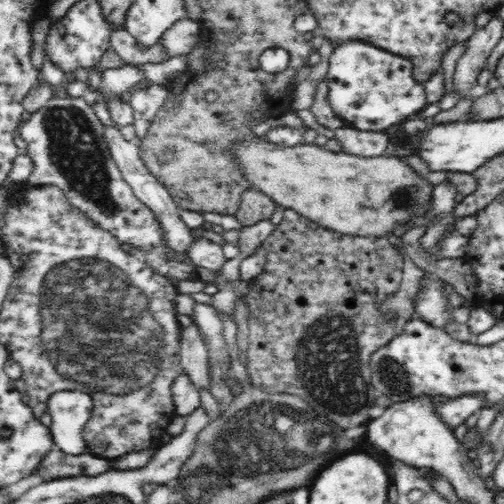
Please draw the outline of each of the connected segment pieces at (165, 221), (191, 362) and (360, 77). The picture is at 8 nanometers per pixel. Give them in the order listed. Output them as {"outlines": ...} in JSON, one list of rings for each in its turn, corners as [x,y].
{"outlines":[[[[117,126],[114,128],[104,127],[104,139],[109,148],[109,154],[112,155],[113,161],[122,173],[122,178],[132,187],[134,195],[158,217],[164,243],[174,249],[176,253],[186,254],[195,237],[195,232],[182,221],[181,210],[174,203],[175,196],[171,195],[168,189],[148,170],[141,159],[138,145],[135,142],[126,141]]],[[[194,322],[181,330],[180,356],[183,372],[190,377],[192,384],[198,389],[209,390],[207,347]]],[[[350,39],[336,45],[336,48],[332,51],[330,55],[330,60],[328,64],[326,83],[328,83],[328,101],[332,105],[332,111],[336,113],[342,120],[344,120],[347,125],[353,127],[354,129],[364,131],[364,132],[388,132],[389,128],[392,126],[403,125],[404,121],[411,116],[418,115],[422,113],[422,110],[429,104],[426,99],[426,92],[423,88],[422,83],[418,83],[413,76],[413,63],[404,58],[403,56],[397,55],[396,53],[388,52],[383,48],[378,48],[377,46],[371,45],[370,43],[365,43],[362,40]]]]}

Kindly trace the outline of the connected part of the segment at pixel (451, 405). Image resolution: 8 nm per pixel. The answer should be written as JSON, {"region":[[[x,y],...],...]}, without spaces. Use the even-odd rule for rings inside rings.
{"region":[[[462,394],[458,398],[441,400],[435,404],[435,413],[443,420],[443,423],[451,430],[456,430],[466,418],[475,410],[480,409],[485,401],[485,396],[478,394]]]}

